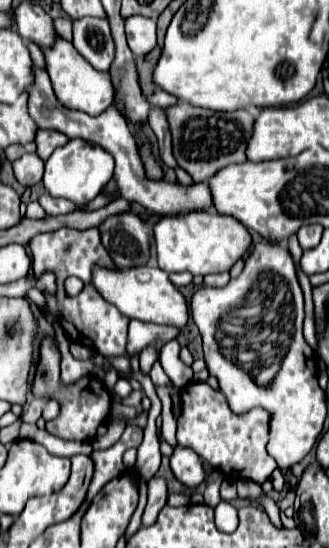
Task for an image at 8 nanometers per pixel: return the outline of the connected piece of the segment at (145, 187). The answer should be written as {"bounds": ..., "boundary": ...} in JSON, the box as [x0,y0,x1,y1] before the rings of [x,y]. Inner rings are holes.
{"bounds":[28,69,214,215],"boundary":[[[34,69],[34,79],[36,79],[34,85],[28,89],[28,93],[30,93],[28,111],[30,111],[32,119],[36,121],[36,125],[40,129],[58,129],[58,131],[66,133],[70,139],[78,137],[88,143],[100,145],[102,149],[112,153],[112,157],[116,161],[114,175],[116,175],[116,181],[118,181],[118,187],[120,187],[120,193],[124,199],[138,203],[144,209],[148,209],[150,213],[158,213],[158,215],[186,215],[190,211],[214,207],[212,197],[210,197],[210,187],[206,185],[206,181],[182,185],[182,183],[168,183],[168,181],[148,181],[144,177],[144,167],[138,157],[138,151],[134,149],[136,145],[134,145],[130,125],[126,125],[126,117],[122,117],[120,109],[114,109],[114,105],[112,105],[96,117],[90,117],[80,111],[70,111],[58,103],[56,95],[52,91],[52,85],[50,85],[50,77],[44,69]]]}

